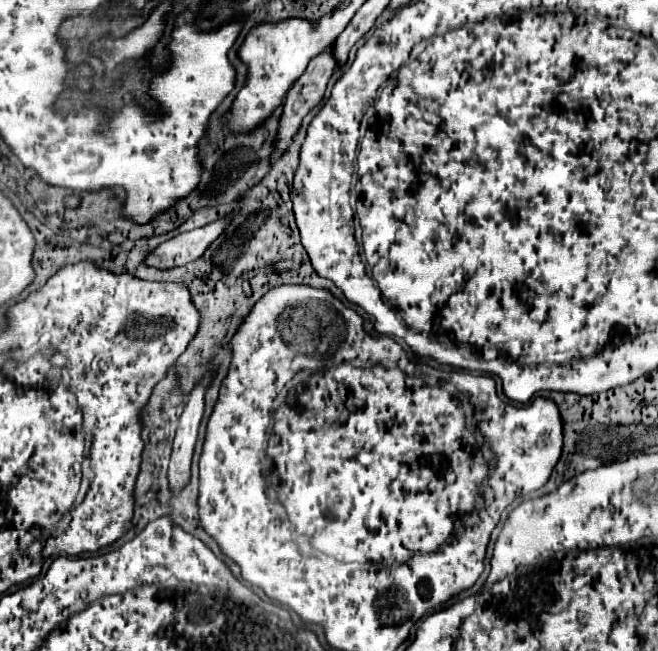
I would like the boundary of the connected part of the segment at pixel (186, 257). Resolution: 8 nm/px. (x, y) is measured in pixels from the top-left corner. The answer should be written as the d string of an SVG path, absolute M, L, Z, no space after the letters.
M225 215L213 223L207 223L205 227L185 231L175 235L173 239L161 243L149 257L147 265L153 265L157 269L169 269L177 265L187 265L201 257L205 249L223 233L227 223L231 221L233 215Z

